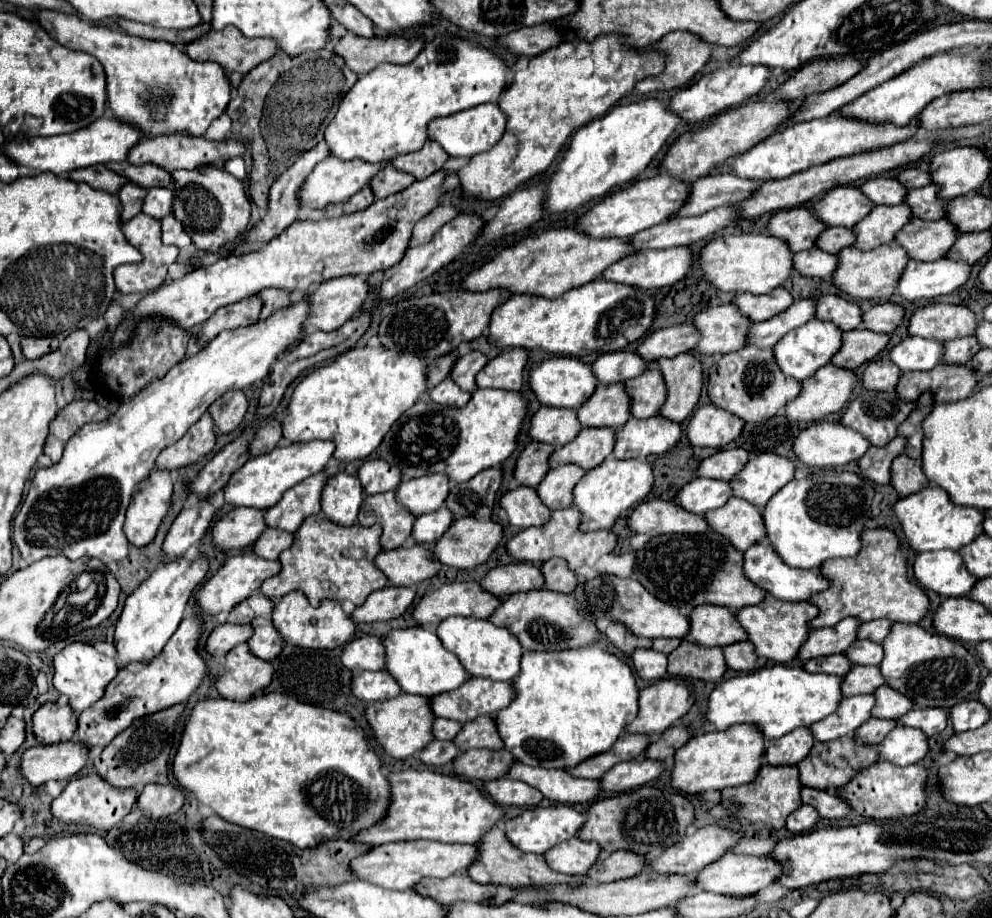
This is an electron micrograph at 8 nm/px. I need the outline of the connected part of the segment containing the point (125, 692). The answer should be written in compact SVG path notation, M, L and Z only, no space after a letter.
M186 617L182 619L180 627L164 645L158 657L154 657L146 665L132 663L130 667L120 669L118 675L112 679L112 683L104 689L102 699L78 715L78 731L76 731L78 743L86 745L86 749L104 747L118 733L130 727L134 719L152 715L178 703L186 703L192 691L202 683L202 679L208 673L204 659L198 657L196 653L200 631L202 631L200 621L196 617Z

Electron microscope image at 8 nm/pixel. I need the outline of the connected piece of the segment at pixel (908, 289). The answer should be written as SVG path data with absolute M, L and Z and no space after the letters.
M938 259L932 263L908 261L900 273L896 293L906 301L934 299L938 295L948 295L966 283L970 275L970 265L950 259Z

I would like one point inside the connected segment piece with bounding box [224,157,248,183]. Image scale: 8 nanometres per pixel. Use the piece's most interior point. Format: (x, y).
(236, 166)

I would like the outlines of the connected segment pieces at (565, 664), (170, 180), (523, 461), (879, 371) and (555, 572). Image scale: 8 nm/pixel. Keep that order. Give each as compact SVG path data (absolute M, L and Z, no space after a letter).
M598 645L566 651L524 651L520 673L512 681L514 699L508 707L496 713L494 723L498 727L504 747L516 761L526 765L538 765L546 769L572 767L592 755L608 751L614 741L624 733L624 727L638 713L638 687L630 667L616 655L600 649Z
M122 161L122 163L110 163L106 167L110 167L112 171L118 171L120 175L128 177L132 183L136 183L140 187L146 187L146 189L168 187L168 185L174 187L174 177L170 173L166 173L164 169L160 169L158 165L152 165L152 163L136 167L128 161Z
M530 441L514 467L514 479L526 487L536 487L548 473L548 455L554 451L552 445Z
M886 357L870 361L860 375L860 383L868 391L888 391L894 389L898 383L900 371L894 367Z
M550 559L542 563L542 575L546 577L544 589L556 591L556 593L572 593L574 585L578 583L578 577L566 567L562 559Z

